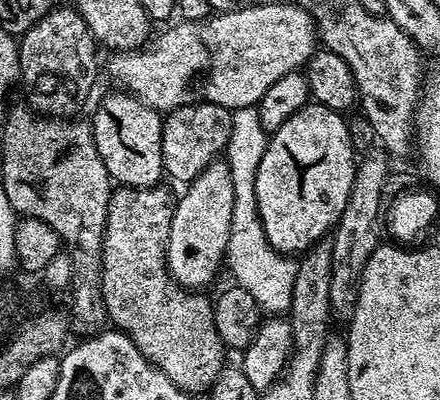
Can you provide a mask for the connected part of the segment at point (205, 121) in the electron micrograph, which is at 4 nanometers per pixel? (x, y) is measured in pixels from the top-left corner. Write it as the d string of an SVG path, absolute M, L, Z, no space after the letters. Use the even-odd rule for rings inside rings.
M194 102L179 106L163 118L161 152L163 173L169 179L190 184L210 162L216 161L226 151L231 131L231 111L217 104Z

